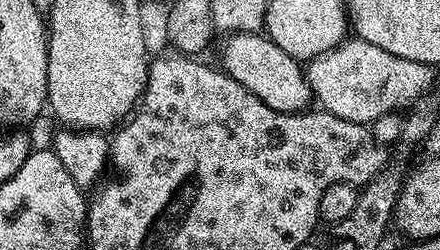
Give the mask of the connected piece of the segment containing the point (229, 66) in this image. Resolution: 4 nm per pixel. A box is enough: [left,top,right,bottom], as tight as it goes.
[220,33,312,113]

